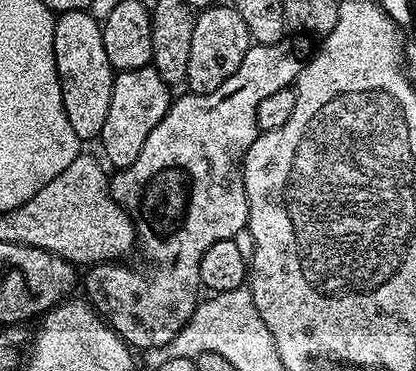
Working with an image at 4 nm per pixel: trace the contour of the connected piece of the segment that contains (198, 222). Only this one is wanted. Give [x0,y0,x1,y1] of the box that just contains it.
[82,41,302,353]

